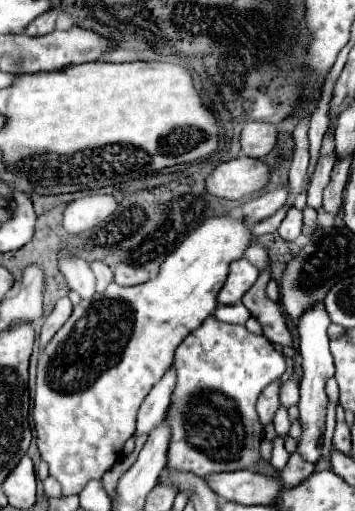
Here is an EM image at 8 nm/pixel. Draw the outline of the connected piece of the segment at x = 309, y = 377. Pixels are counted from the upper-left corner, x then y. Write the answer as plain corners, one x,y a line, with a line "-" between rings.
324,303
310,305
298,319
298,341
300,341
300,355
302,355
302,367
304,375
300,379
300,423
302,423
302,439
298,441
298,453
306,457
306,461
316,463
322,457
322,443
324,443
324,419
326,419
326,405
328,397
324,391
326,379
334,375
334,361
328,349
328,327
330,317
326,313

